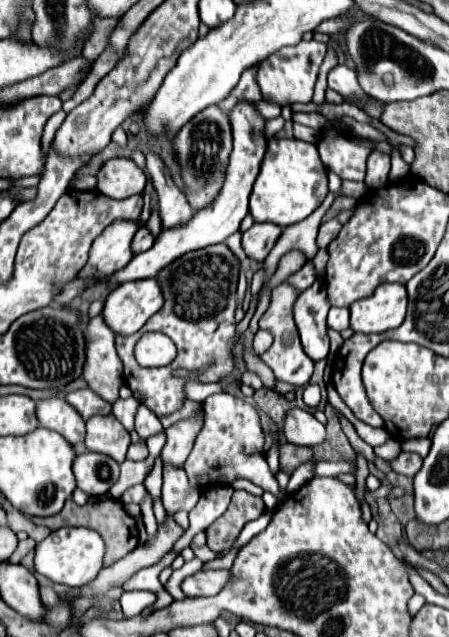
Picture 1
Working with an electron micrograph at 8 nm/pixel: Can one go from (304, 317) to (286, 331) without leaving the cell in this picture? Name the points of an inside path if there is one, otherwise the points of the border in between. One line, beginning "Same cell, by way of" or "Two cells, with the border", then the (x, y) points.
Two cells, with the border (300, 294), (297, 297), (297, 300), (295, 301), (293, 307), (294, 320), (300, 335), (300, 340), (303, 349), (305, 350), (305, 353), (314, 362)

